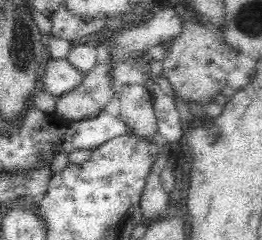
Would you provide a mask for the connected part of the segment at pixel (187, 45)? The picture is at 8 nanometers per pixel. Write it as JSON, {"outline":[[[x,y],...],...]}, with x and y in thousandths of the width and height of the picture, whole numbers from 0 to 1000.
{"outline":[[[702,79],[691,138],[656,163],[656,192],[645,196],[618,250],[618,313],[641,325],[660,375],[695,421],[714,425],[714,433],[760,433],[763,442],[775,442],[779,433],[802,433],[802,425],[813,425],[821,400],[866,354],[863,308],[870,308],[870,300],[885,300],[885,292],[901,283],[901,229],[905,217],[893,213],[878,188],[863,183],[863,171],[847,167],[844,146],[832,142],[813,113],[798,108],[775,79],[744,83],[740,92],[733,92],[733,83]]]}

